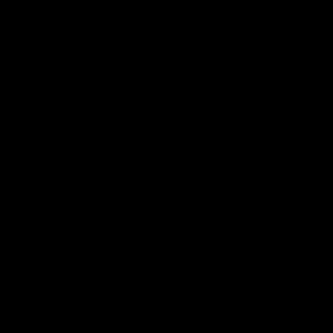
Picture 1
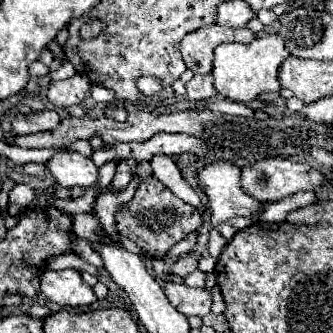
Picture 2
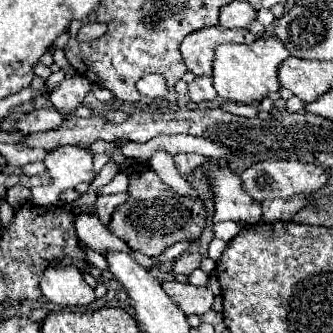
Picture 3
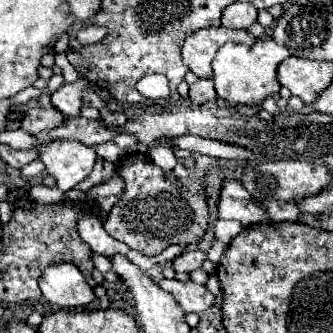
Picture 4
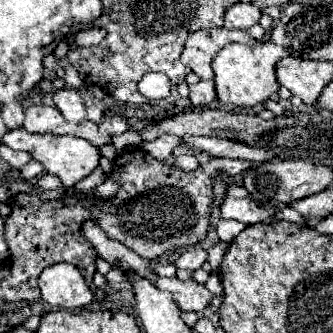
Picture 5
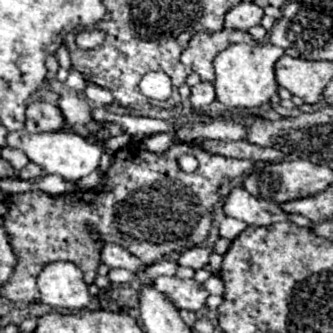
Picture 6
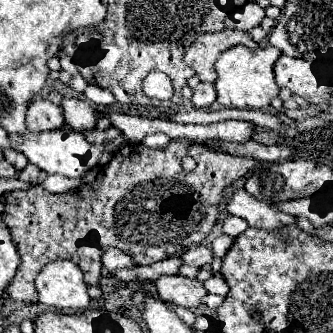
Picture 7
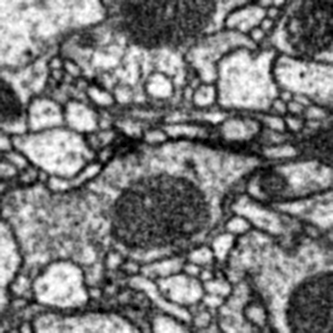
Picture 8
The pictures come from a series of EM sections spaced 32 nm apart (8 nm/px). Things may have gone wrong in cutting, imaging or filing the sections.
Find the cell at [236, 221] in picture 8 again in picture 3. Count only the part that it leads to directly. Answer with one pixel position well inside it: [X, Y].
[227, 231]

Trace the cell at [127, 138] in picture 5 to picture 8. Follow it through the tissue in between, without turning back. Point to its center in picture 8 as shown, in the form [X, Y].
[58, 152]

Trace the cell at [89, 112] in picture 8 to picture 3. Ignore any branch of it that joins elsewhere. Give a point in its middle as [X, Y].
[70, 93]

